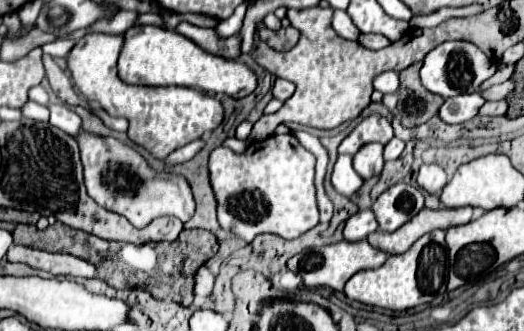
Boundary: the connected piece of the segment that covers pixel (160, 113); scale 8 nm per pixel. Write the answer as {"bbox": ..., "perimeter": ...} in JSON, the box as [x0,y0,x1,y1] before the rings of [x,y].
{"bbox":[67,33,223,159],"perimeter":[[[87,33],[67,55],[71,79],[87,101],[97,101],[109,115],[129,121],[127,135],[133,143],[147,149],[153,157],[165,159],[177,147],[183,147],[223,121],[221,101],[199,89],[189,87],[137,87],[127,85],[117,75],[117,57],[123,45],[121,35]]]}

